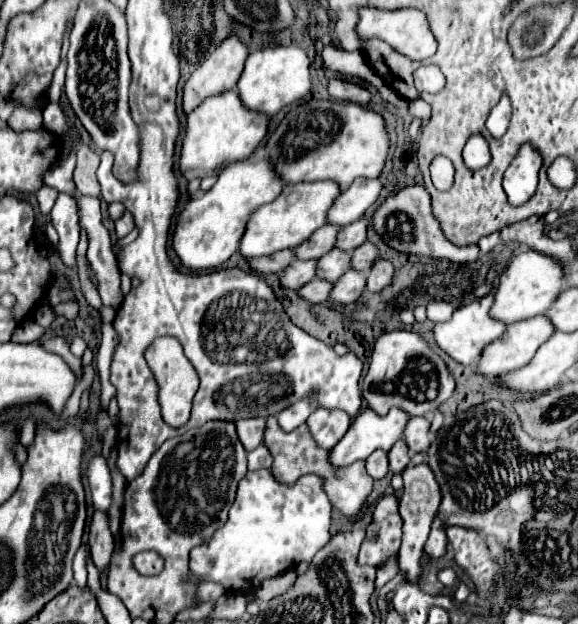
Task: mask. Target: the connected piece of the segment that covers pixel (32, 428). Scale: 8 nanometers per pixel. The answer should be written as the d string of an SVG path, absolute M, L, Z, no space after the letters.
M29 417L20 431L20 443L25 447L29 447L32 445L35 437L36 426L32 417Z

